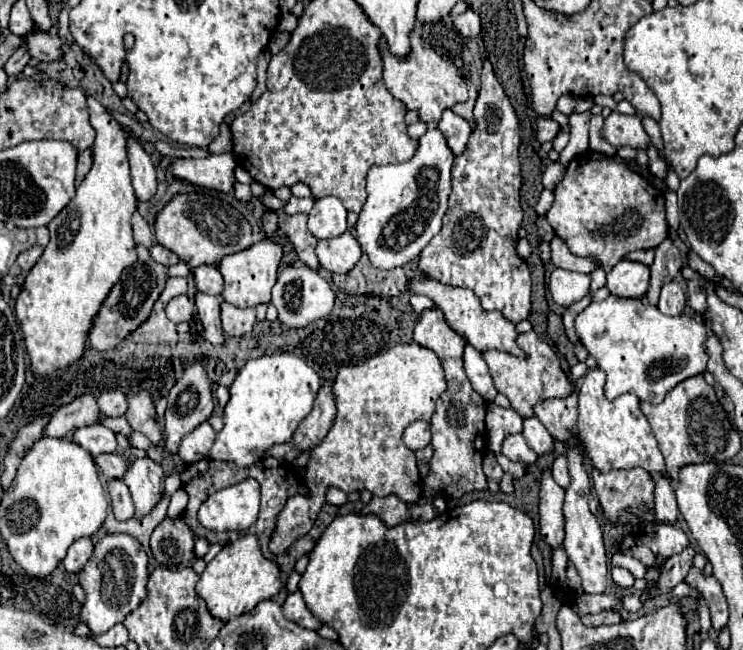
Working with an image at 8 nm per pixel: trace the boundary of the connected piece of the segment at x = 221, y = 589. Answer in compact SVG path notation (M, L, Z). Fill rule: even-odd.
M253 533L239 537L233 543L227 543L213 561L207 563L201 579L197 581L197 593L205 599L207 609L213 617L229 621L251 611L259 601L273 599L283 591L279 565L271 559L265 559L259 547L259 539Z

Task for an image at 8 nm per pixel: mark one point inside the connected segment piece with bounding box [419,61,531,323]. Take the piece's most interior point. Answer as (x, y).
(475, 249)

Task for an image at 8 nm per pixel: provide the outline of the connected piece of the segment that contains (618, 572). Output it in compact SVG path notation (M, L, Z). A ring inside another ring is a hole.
M613 567L613 569L611 569L611 577L613 577L613 581L615 581L619 587L625 587L625 589L633 587L633 583L635 583L635 577L631 575L631 571L627 571L627 569L623 569L623 567Z

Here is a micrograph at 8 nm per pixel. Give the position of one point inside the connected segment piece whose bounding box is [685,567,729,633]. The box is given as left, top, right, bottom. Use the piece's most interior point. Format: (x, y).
(711, 590)

